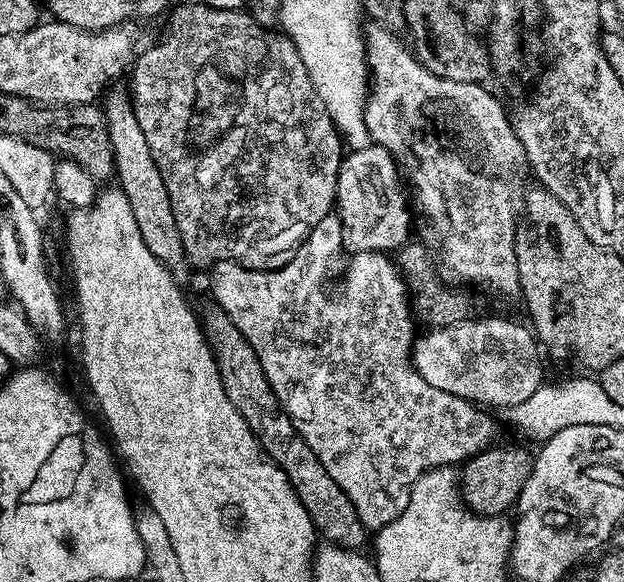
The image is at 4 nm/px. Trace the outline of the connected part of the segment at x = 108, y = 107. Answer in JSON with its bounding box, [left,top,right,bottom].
[103,91,191,285]

